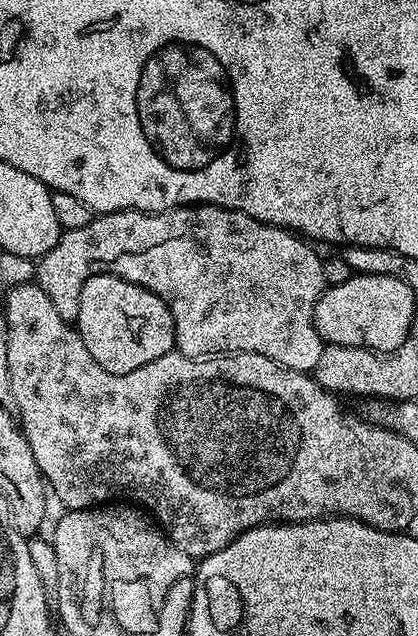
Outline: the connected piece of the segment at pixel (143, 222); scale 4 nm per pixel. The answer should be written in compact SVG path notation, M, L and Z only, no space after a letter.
M194 204L183 208L172 208L166 212L134 212L122 210L119 212L106 212L94 215L87 226L79 226L79 230L70 232L62 231L59 242L49 253L40 257L35 264L35 283L51 298L55 310L64 320L76 321L79 310L79 298L83 286L93 276L99 274L111 274L123 278L127 282L135 282L147 290L151 290L171 310L171 318L175 326L176 351L182 352L185 356L204 358L218 354L232 354L235 352L254 352L271 358L283 368L290 368L296 372L312 373L315 362L319 362L319 354L323 347L321 336L316 332L313 315L315 314L316 303L319 302L322 292L327 287L325 281L325 264L317 257L314 245L308 239L294 234L287 228L276 228L273 224L264 224L255 218L251 218L246 212L234 212L231 208L220 208L217 204Z

